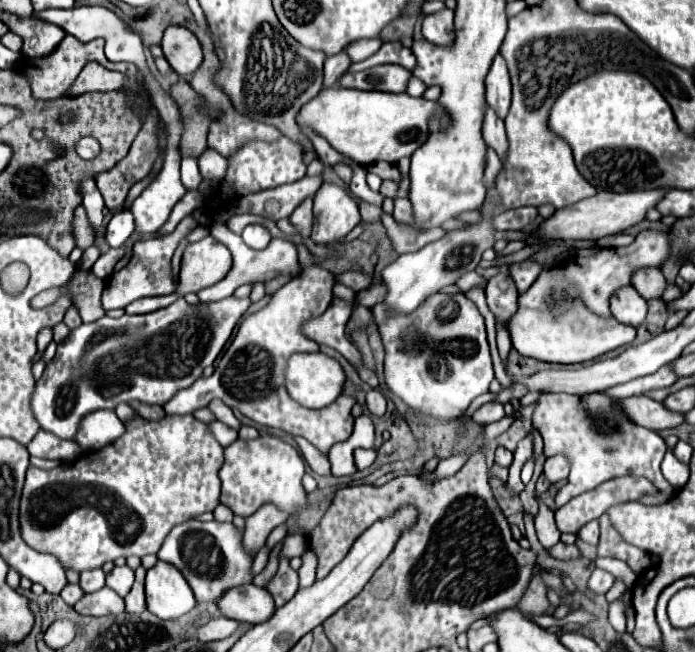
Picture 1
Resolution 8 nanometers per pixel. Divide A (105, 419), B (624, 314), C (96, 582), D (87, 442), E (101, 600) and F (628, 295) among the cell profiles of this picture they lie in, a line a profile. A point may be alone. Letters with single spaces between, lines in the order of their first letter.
A D
B F
C
E

